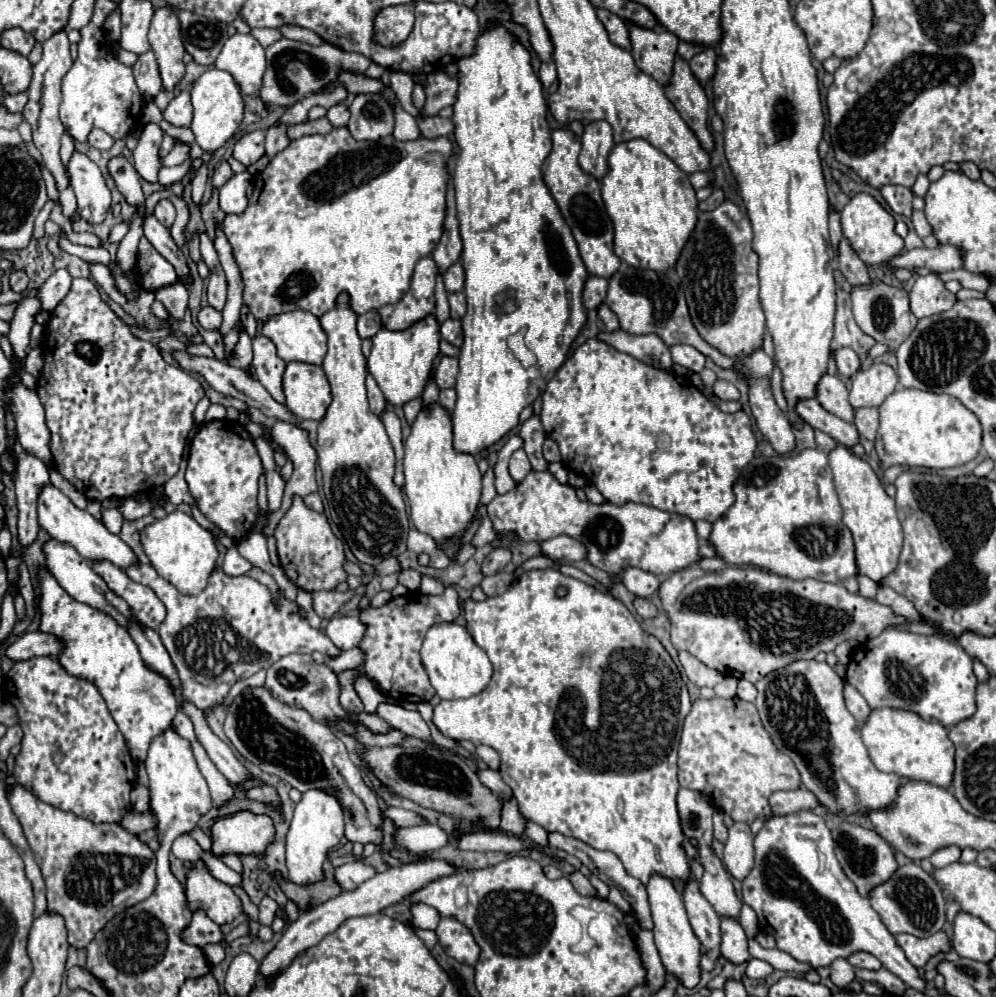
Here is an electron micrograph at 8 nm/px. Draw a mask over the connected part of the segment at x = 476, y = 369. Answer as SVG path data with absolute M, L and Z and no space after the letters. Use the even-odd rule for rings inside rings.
M490 22L490 26L480 32L474 54L458 58L456 66L458 92L452 106L452 122L458 154L452 182L456 188L456 208L464 244L460 258L466 270L464 294L468 298L468 312L462 318L464 344L460 348L458 400L452 414L452 426L456 452L476 456L518 426L522 408L536 400L540 388L546 388L552 378L552 372L564 364L572 340L586 322L580 302L580 282L584 288L588 272L580 260L572 232L542 180L542 164L552 150L552 130L546 120L548 108L542 82L532 70L530 52L508 32L508 28ZM510 290L514 292L516 310L496 312L498 296Z

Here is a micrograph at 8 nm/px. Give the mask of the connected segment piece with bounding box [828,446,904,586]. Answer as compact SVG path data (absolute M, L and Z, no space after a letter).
M838 446L828 456L834 474L834 486L844 510L844 524L850 528L856 546L856 566L858 574L868 576L878 586L886 576L898 568L898 558L902 552L902 526L896 516L894 500L884 492L880 478L874 474L870 464L854 456L846 446Z

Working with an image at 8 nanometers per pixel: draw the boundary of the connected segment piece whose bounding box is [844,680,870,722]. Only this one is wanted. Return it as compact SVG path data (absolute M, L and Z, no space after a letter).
M844 680L844 700L846 700L846 708L852 712L852 716L858 720L858 722L864 722L864 716L868 716L870 712L870 706L868 702L860 696L860 692L848 684L848 680Z

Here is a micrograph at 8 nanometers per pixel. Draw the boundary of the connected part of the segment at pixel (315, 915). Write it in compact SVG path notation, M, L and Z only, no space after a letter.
M428 860L428 862L414 862L414 864L406 864L404 868L388 868L386 872L382 874L376 874L374 878L370 878L368 882L360 884L356 890L352 892L344 892L308 912L302 912L294 922L288 924L288 928L284 930L282 938L276 942L276 946L262 958L260 962L260 976L266 978L266 980L274 980L280 972L284 972L292 960L308 950L310 946L316 946L324 936L332 934L338 930L338 926L348 920L348 918L354 918L354 916L368 916L368 914L376 914L376 912L382 912L386 906L390 904L396 904L396 902L402 902L404 898L408 898L412 892L420 890L424 884L436 880L436 878L442 878L442 876L450 876L454 874L456 870L444 862L444 860Z

